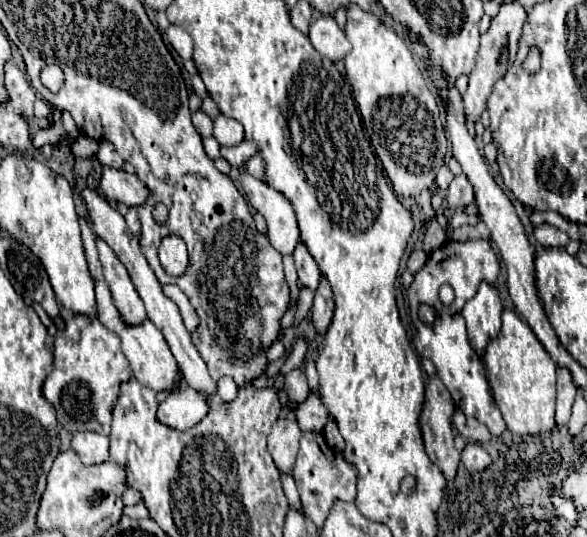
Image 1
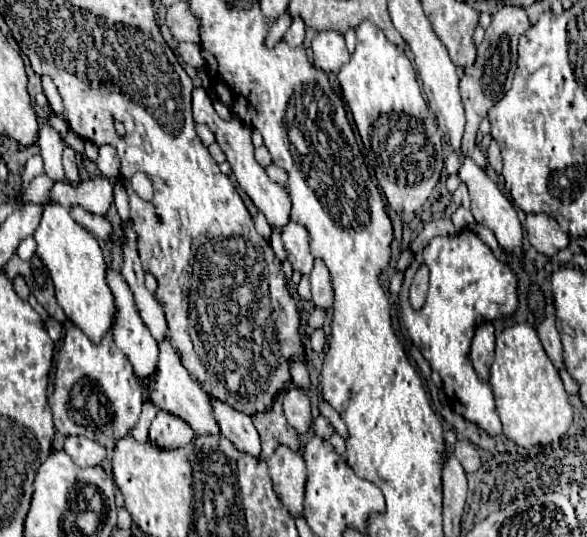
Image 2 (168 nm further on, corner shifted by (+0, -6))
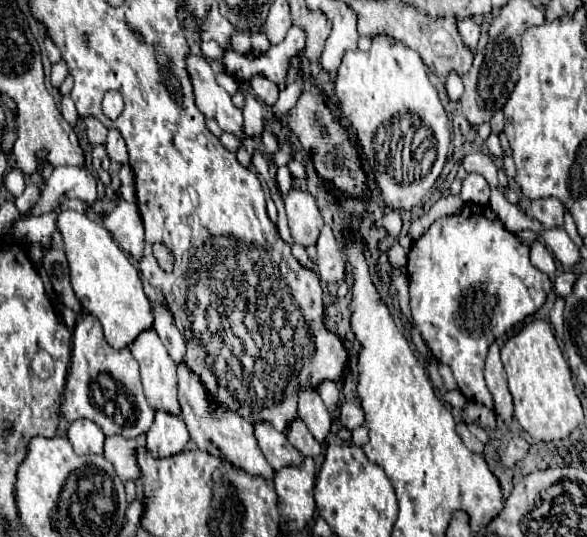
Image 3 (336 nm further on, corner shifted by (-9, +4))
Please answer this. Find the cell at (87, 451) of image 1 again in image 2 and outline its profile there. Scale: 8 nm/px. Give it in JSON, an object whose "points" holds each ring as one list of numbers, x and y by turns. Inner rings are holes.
{"points":[[68,436,64,442,64,452,72,458,72,462,80,468,100,466,106,460,106,448,86,436]]}

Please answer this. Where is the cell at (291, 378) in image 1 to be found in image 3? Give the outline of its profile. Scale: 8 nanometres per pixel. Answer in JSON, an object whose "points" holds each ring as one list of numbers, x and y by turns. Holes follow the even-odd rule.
{"points":[[301,390,299,392,299,418,307,424,309,432,317,438,317,442,325,442,331,430,331,414,317,390]]}

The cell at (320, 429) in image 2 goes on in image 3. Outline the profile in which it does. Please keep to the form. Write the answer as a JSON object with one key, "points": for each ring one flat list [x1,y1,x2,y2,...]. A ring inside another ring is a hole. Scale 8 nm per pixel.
{"points":[[355,400,355,402,345,402,339,406,339,422,347,428,347,430,353,430,357,426,363,426,365,424,365,414,361,410,361,404]]}

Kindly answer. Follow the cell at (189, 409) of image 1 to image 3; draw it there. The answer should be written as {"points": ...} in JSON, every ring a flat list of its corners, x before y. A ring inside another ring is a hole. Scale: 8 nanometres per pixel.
{"points":[[155,412,155,422,147,432,147,450,157,456,173,456,179,454,189,442,189,430,181,416,169,412]]}

